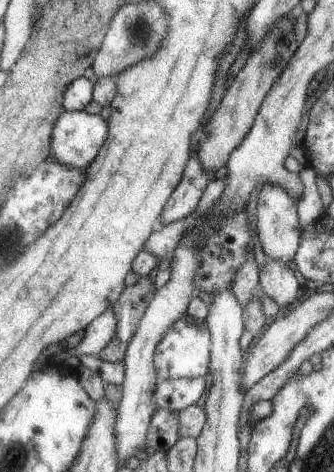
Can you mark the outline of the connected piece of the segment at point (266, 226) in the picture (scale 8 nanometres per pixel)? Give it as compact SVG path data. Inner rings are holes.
M266 184L262 187L256 200L256 233L261 250L273 261L286 262L292 260L296 253L300 239L300 231L297 223L297 213L295 213L296 201L280 187L273 184Z

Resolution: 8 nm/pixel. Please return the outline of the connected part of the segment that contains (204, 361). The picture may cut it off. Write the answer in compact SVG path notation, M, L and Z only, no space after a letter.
M186 312L171 324L157 342L152 361L157 378L208 376L210 334L204 320L193 320Z

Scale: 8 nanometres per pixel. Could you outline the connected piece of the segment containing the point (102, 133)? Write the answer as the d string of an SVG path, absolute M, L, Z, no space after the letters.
M63 110L52 126L50 156L62 165L85 169L102 147L107 131L107 121L99 114Z

